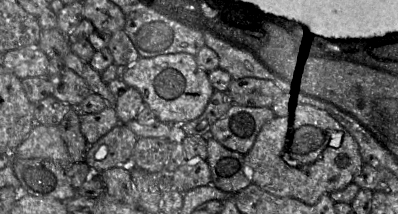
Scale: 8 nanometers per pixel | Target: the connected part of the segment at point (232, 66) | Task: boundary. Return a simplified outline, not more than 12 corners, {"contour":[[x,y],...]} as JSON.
{"contour":[[208,33],[205,46],[218,55],[219,68],[233,79],[254,77],[279,85],[250,53]]}

